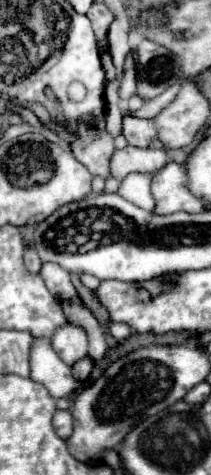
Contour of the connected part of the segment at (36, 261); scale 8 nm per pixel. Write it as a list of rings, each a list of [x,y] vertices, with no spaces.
[[[26,248],[26,252],[24,252],[24,266],[26,266],[26,270],[28,270],[30,274],[38,274],[38,272],[40,272],[42,262],[40,262],[40,258],[36,256],[34,248]]]

